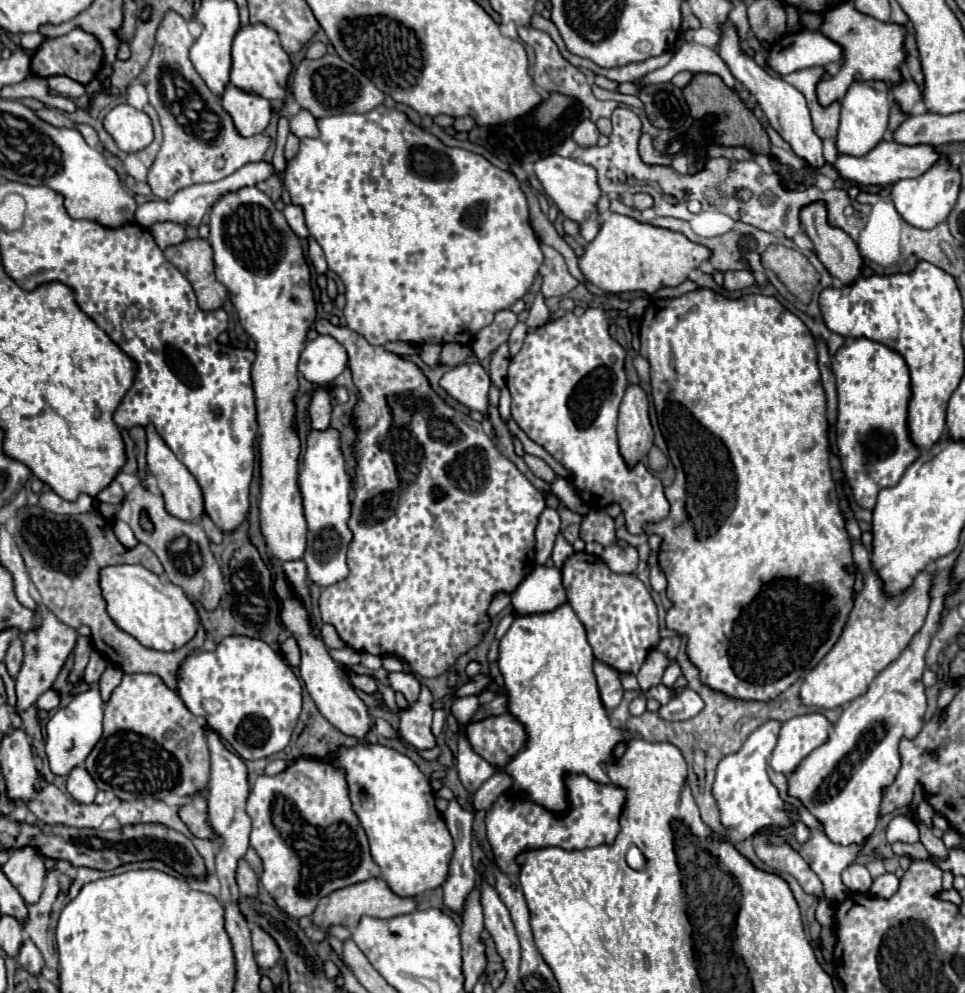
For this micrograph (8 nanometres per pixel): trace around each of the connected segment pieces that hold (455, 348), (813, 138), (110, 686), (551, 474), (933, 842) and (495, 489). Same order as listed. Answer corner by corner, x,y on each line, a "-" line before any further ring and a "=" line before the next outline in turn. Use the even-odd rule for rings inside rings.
447,343
443,345
443,351
441,351
441,363
447,365
447,367
455,367
455,365
461,365
469,359
469,349
465,345
459,345
459,343
=
723,23
721,25
721,41
719,41
719,49
717,49
719,57
723,57
723,61
727,63
731,75
747,87
747,91
757,99
761,111
765,113
765,117
769,119
771,127
793,147
793,151
803,157
811,167
821,167
825,163
823,153
821,153
821,139
815,135
813,125
811,125
811,117
809,117
809,109
805,103
805,97
791,87
789,83
785,83
781,77
771,77
763,67
759,67
749,55
743,53
741,43
739,43
739,33
737,27
731,23
=
112,664
107,666
99,680
99,693
103,701
109,701
113,689
121,683
121,677
123,677
123,671
118,666
=
523,455
523,459
525,459
525,463
527,463
527,467
537,475
537,477
541,477
543,481
547,481
547,483
553,483
555,481
555,471
543,461
543,459
539,459
539,457
535,457
535,455
=
915,819
915,823
919,825
919,833
921,833
921,843
925,845
925,849
931,853
931,855
935,855
935,857
947,857
947,853
949,853
949,849
943,845
943,841
941,839
937,839
933,833
931,833
931,829
925,825
925,823
921,823
919,819
=
327,319
315,321
317,333
331,335
335,337
347,351
349,355
349,367
353,373
353,381
361,393
359,403
355,407
355,425
359,427
359,443
357,443
357,471
353,479
353,511
349,519
349,529
353,531
353,543
347,553
347,565
349,565
349,575
323,589
319,597
319,609
321,609
321,619
323,623
329,623
337,629
339,637
355,651
367,651
373,655
385,655
393,653
407,661
413,669
415,675
419,677
439,677
445,673
459,655
467,653
473,649
483,633
489,629
491,619
487,615
491,597
499,591
513,593
517,585
527,577
531,571
531,565
535,563
535,527
541,511
545,509
545,499
539,489
533,487
533,483
503,455
497,451
493,439
483,431
481,423
473,421
469,415
463,415
449,405
445,405
437,393
429,387
427,377
421,373
421,369
395,355
385,351
383,347
371,345
365,337
359,333
347,329
347,327
333,327

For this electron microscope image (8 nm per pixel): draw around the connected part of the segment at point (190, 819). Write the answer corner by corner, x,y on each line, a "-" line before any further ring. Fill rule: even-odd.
185,803
185,805
181,807
179,817
183,819
183,823
189,827
189,831
191,831
193,835
203,837
203,839
205,839
205,837
213,839
213,833
211,833
211,829
209,829
207,821
205,821
205,815
199,815
189,803

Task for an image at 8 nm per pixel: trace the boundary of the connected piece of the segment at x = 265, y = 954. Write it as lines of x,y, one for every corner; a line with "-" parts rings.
253,927
251,937
253,937
253,953
255,953
257,965
261,969
275,967
279,957
281,957
279,945
275,943
275,939
267,931
263,931
261,927

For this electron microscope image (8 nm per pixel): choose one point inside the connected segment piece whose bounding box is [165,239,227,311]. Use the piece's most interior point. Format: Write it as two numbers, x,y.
194,258

